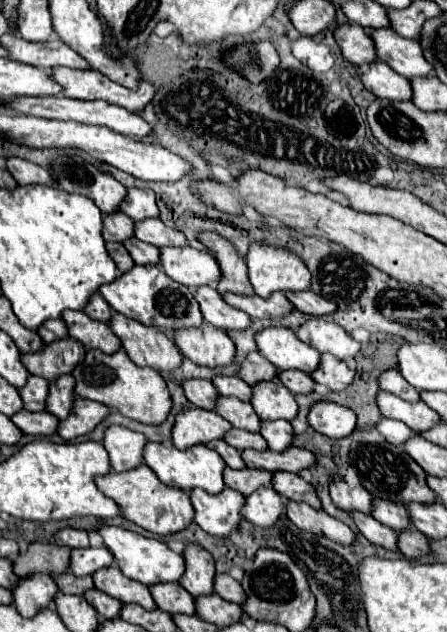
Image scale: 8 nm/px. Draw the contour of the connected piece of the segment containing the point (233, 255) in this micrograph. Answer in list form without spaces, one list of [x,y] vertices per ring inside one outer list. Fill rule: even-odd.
[[[212,232],[200,234],[200,240],[210,250],[214,250],[216,260],[218,260],[220,270],[222,270],[222,280],[218,282],[216,290],[220,294],[232,292],[232,294],[240,294],[240,296],[254,296],[254,288],[250,286],[250,278],[246,274],[246,262],[234,250],[234,246],[228,240],[224,240]]]

